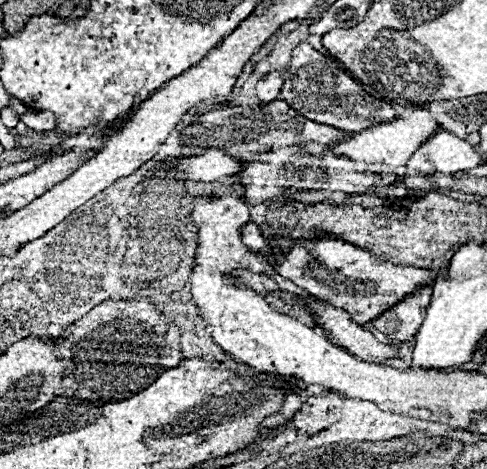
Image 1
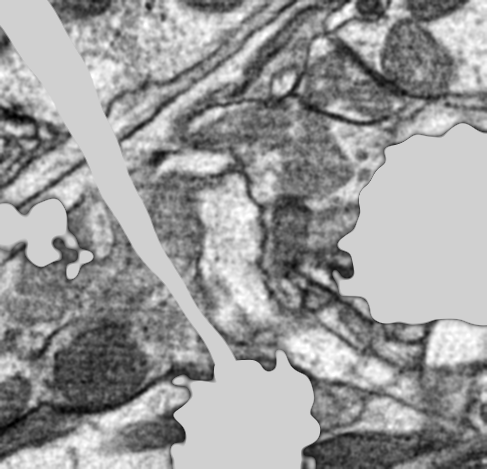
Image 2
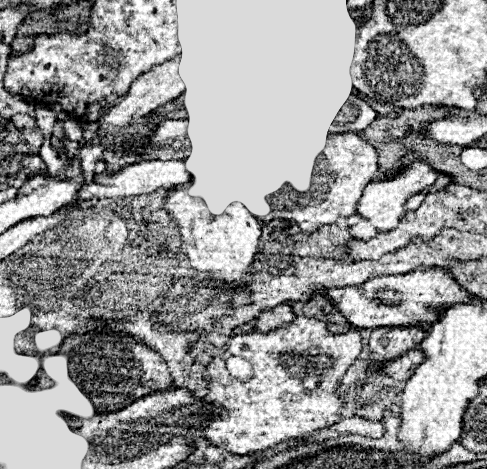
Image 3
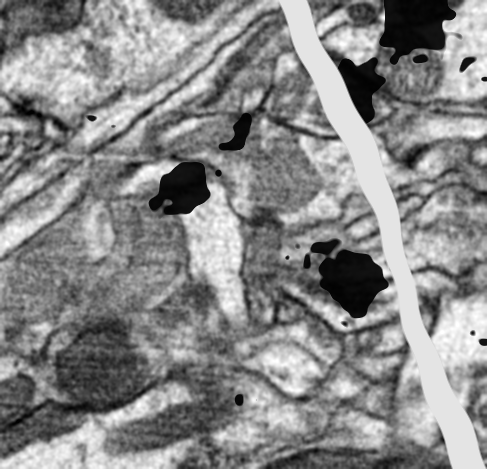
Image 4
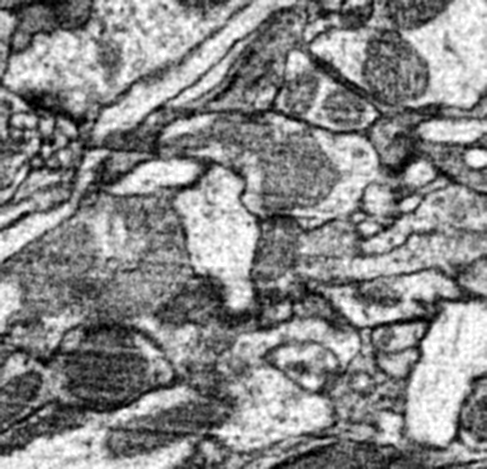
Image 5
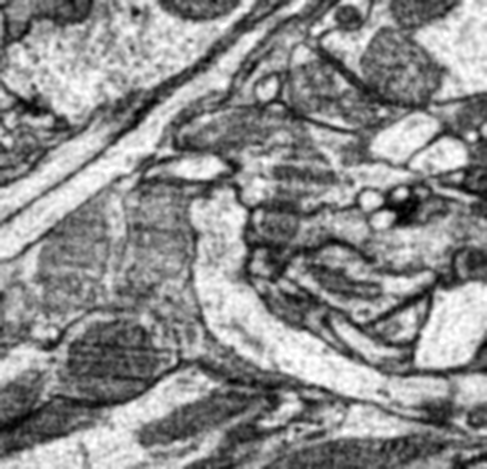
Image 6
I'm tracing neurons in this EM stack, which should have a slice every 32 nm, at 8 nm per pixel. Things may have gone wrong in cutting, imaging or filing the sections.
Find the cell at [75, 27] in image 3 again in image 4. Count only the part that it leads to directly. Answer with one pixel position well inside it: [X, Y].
[39, 14]

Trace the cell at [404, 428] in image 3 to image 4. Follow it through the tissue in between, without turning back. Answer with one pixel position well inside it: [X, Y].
[466, 340]

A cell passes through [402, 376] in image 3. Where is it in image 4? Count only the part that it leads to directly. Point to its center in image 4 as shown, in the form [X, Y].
[383, 368]

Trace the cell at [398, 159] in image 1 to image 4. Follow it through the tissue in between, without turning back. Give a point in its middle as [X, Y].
[425, 129]

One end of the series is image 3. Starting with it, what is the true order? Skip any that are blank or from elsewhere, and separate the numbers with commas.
3, 5, 4, 2, 6, 1

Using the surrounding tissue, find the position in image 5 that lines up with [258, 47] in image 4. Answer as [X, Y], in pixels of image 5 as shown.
[271, 42]

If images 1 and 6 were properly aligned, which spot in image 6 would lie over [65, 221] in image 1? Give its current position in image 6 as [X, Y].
[65, 221]

